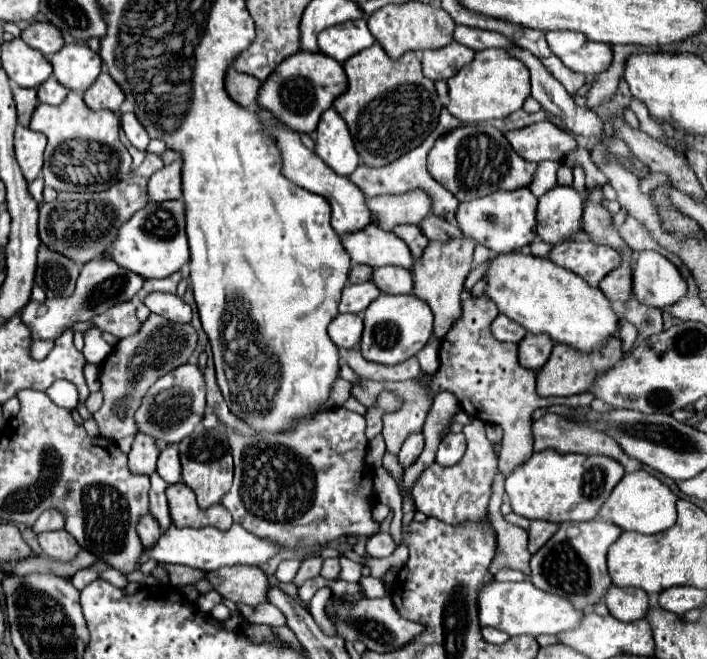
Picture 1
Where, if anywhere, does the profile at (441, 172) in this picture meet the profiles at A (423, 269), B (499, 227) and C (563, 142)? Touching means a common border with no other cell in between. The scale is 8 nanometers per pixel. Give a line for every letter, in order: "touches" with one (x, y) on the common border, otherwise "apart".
A: apart
B: touches (494, 192)
C: touches (518, 152)

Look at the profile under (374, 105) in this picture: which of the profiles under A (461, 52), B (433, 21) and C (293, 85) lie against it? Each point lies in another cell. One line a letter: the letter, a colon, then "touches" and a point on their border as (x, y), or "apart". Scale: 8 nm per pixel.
A: touches (422, 69)
B: touches (389, 56)
C: touches (347, 85)

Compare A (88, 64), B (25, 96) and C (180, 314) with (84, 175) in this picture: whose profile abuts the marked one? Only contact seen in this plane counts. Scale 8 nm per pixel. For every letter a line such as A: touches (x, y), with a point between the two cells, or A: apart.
A: touches (76, 91)
B: touches (32, 114)
C: apart

